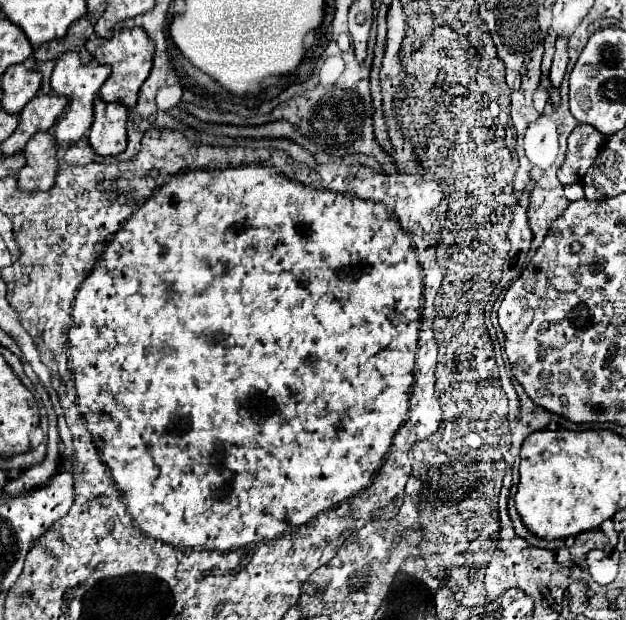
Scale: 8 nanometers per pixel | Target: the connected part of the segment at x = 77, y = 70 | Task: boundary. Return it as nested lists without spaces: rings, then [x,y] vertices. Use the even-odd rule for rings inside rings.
[[[64,53],[56,59],[56,65],[54,65],[54,71],[52,71],[52,79],[50,79],[50,85],[52,85],[52,93],[54,95],[62,95],[68,99],[68,105],[66,109],[60,113],[56,125],[50,129],[50,133],[54,135],[56,143],[62,143],[62,145],[72,145],[76,141],[80,141],[86,131],[90,129],[92,125],[92,103],[94,103],[94,97],[98,95],[100,87],[104,85],[104,81],[108,79],[110,75],[110,67],[108,65],[98,65],[98,63],[82,63],[78,53]]]

